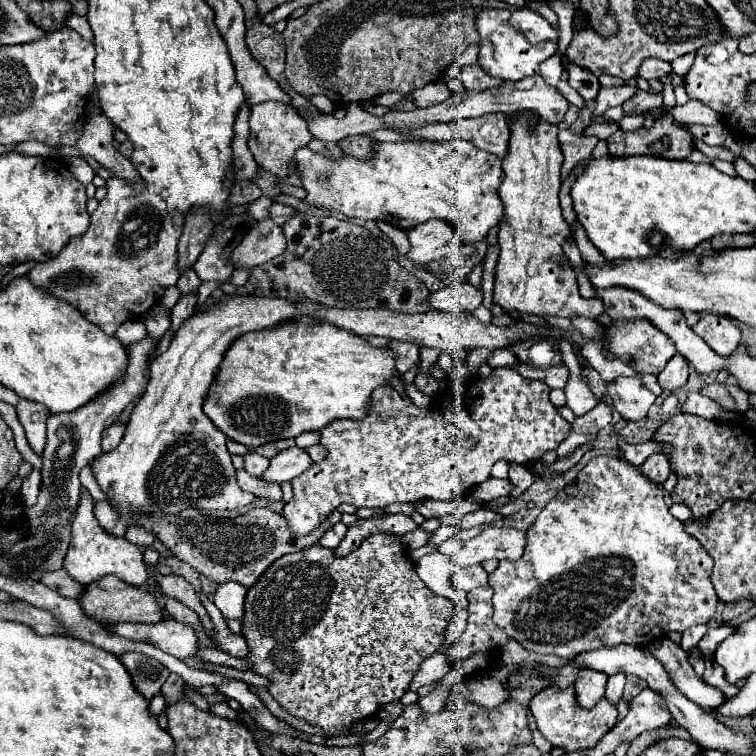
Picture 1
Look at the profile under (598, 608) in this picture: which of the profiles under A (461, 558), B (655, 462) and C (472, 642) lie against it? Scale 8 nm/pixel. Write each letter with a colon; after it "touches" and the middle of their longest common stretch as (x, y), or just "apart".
A: touches (521, 555)
B: touches (648, 478)
C: touches (493, 613)

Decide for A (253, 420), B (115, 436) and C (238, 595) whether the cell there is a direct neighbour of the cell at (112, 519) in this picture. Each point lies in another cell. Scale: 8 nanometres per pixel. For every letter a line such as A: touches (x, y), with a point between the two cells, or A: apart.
A: apart
B: apart
C: apart

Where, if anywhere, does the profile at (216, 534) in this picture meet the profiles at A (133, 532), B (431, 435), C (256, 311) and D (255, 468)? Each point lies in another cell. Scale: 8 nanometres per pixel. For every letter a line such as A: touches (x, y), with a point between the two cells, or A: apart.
A: touches (149, 530)
B: touches (307, 533)
C: touches (168, 515)
D: apart

